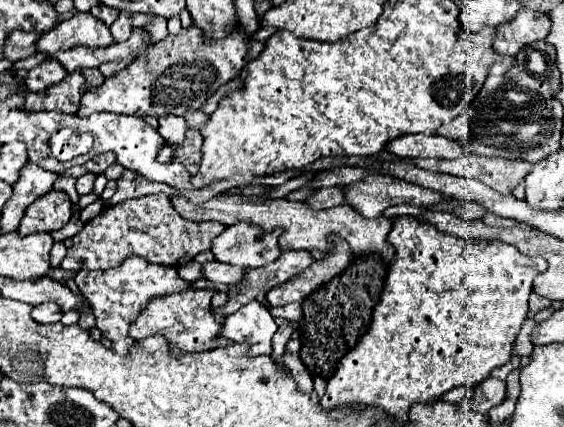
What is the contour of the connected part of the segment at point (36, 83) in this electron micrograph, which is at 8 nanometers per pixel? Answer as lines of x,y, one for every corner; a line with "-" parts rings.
47,59
45,63
41,63
29,71
25,85
29,91
41,93
47,87
61,83
61,79
65,79
65,75
67,75
67,71
61,63
57,63
57,59

